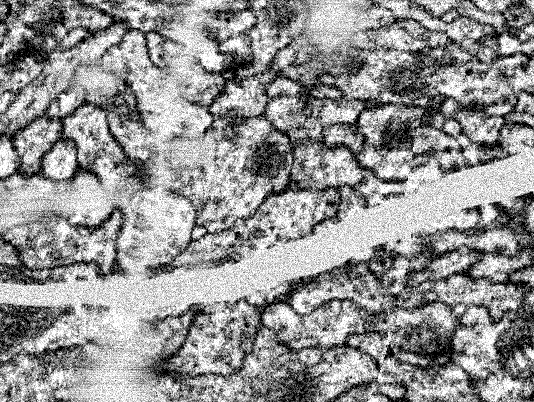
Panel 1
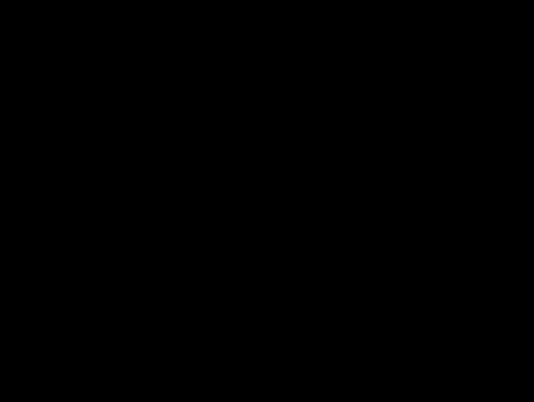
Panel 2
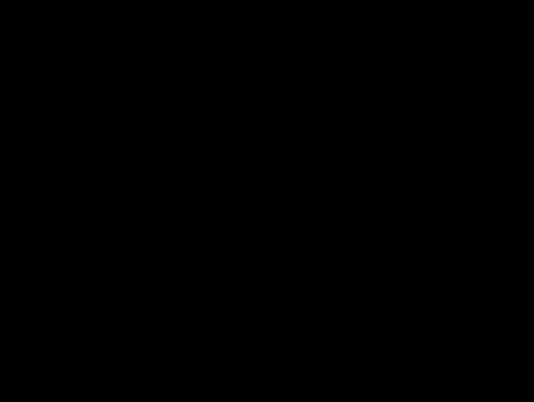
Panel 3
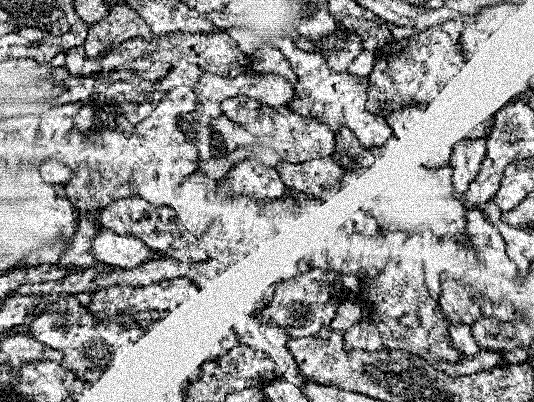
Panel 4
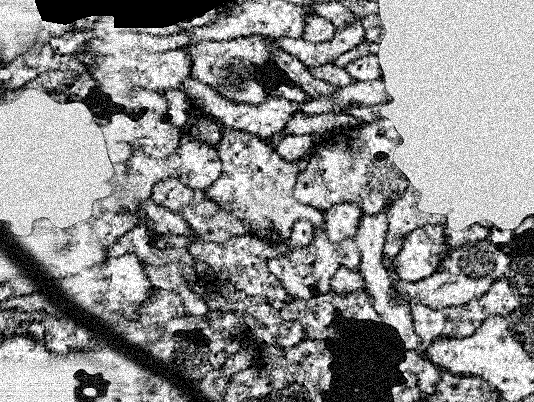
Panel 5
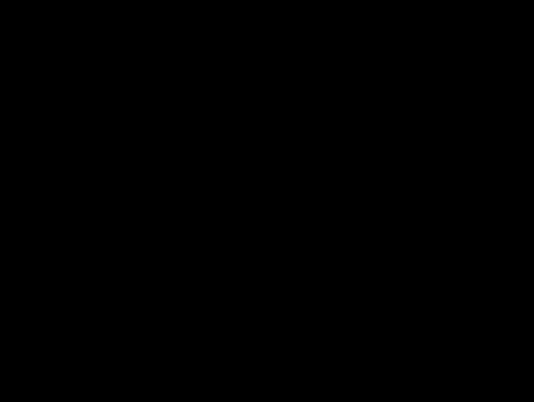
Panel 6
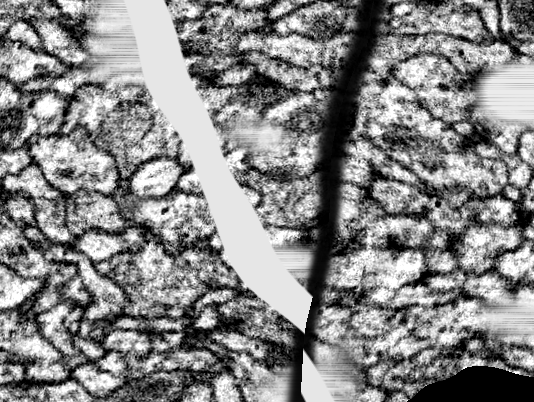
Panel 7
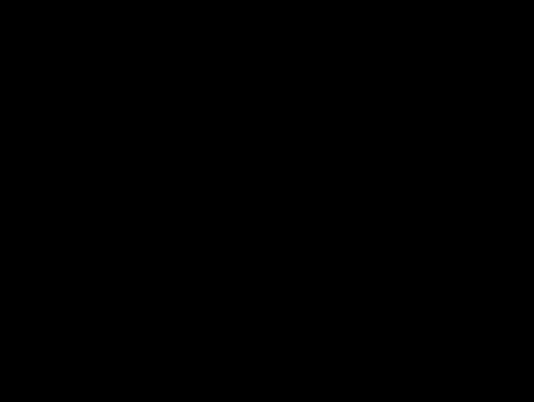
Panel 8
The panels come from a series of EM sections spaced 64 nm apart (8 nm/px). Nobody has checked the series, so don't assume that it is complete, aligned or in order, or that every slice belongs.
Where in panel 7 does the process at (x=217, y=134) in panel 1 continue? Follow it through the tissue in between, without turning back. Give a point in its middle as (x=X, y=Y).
(x=180, y=220)

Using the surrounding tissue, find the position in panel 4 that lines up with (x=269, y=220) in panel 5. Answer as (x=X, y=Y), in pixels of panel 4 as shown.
(x=347, y=140)

